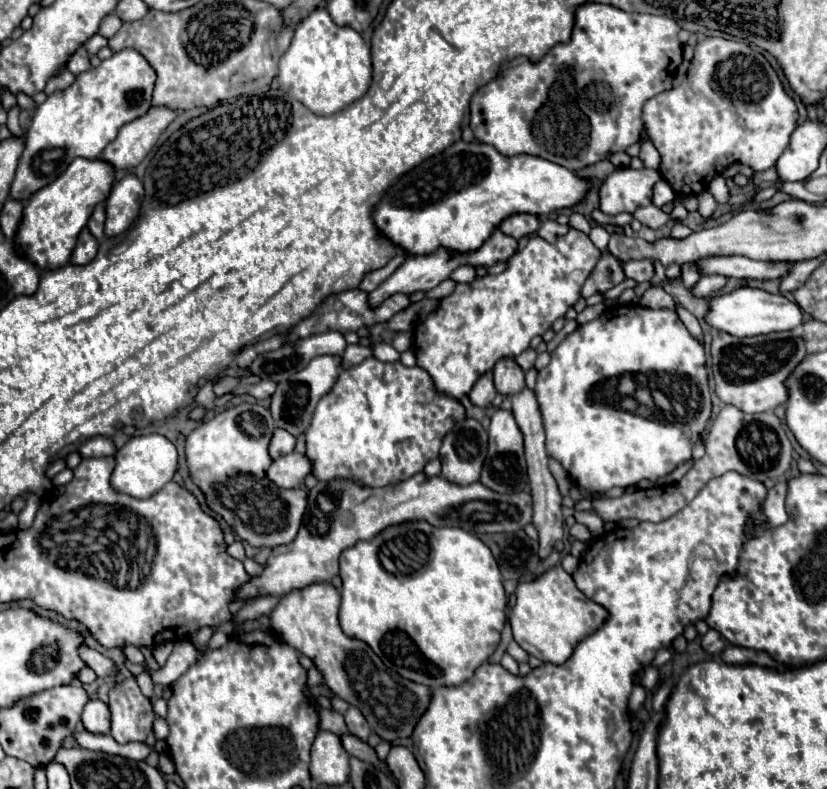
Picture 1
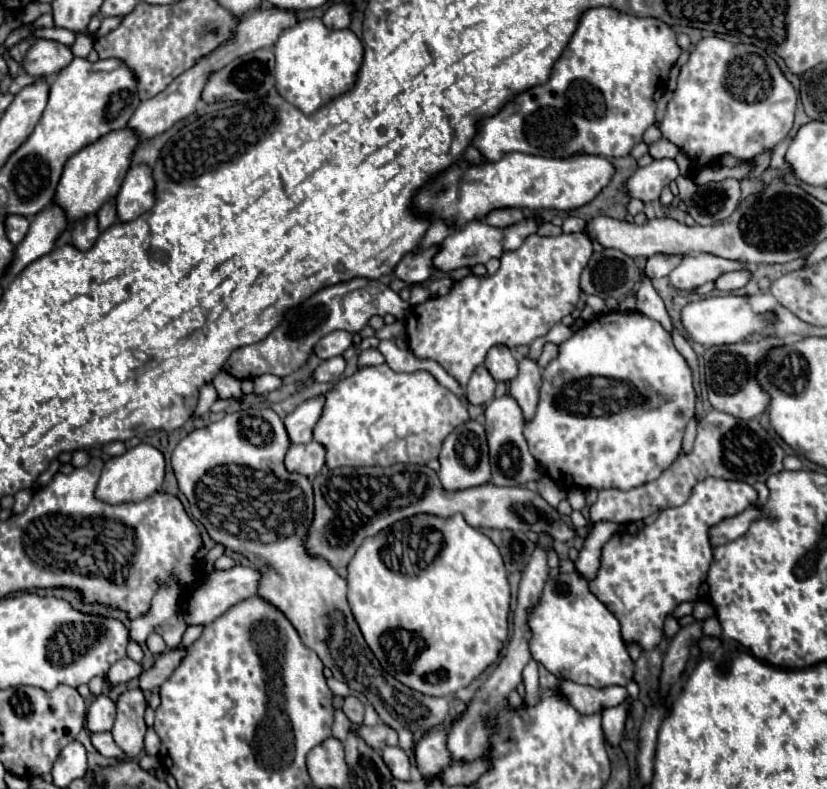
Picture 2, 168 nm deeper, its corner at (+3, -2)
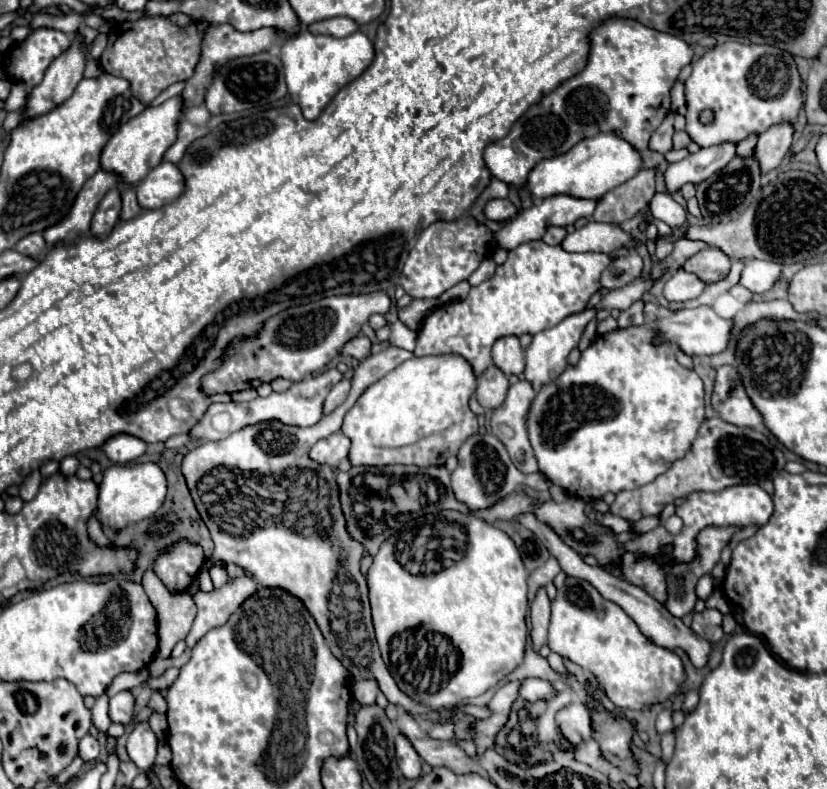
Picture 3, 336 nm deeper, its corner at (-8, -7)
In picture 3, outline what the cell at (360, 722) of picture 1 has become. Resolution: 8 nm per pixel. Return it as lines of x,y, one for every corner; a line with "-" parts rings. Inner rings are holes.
356,681
354,683
354,699
360,705
372,705
372,703
376,703
376,695
378,695
376,681

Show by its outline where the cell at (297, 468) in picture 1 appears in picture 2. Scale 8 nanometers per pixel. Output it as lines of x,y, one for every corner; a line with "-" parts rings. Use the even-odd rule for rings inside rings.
315,440
307,444
293,444
285,456
285,466
289,472
299,472
313,478
325,466
325,446

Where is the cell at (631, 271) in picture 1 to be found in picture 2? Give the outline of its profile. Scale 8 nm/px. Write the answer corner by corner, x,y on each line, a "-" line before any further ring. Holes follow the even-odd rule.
655,254
647,260
647,266
645,266
645,274
649,278
661,278
661,276
667,276
675,266
679,266
679,262
683,260
683,256
675,254

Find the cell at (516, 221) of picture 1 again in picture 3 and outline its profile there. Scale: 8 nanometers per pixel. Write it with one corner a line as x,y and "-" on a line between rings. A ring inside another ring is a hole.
492,199
486,203
484,213
492,221
510,221
518,215
518,207
510,199

